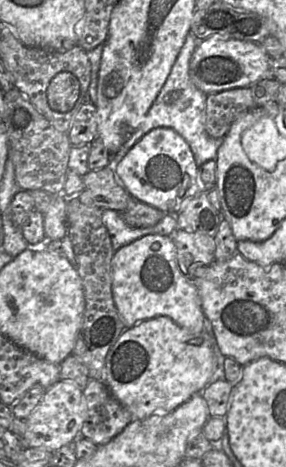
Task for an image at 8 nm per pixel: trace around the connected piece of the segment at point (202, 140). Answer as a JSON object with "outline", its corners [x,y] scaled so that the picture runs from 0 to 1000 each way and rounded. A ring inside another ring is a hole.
{"outline":[[[664,69],[601,143],[598,156],[563,191],[507,255],[430,313],[392,332],[381,360],[402,366],[413,349],[444,325],[521,281],[552,272],[591,272],[626,285],[661,308],[685,351],[699,360],[727,343],[755,340],[762,319],[783,296],[741,296],[717,278],[717,231],[724,201],[682,184],[664,165],[664,133],[699,88]]]}

